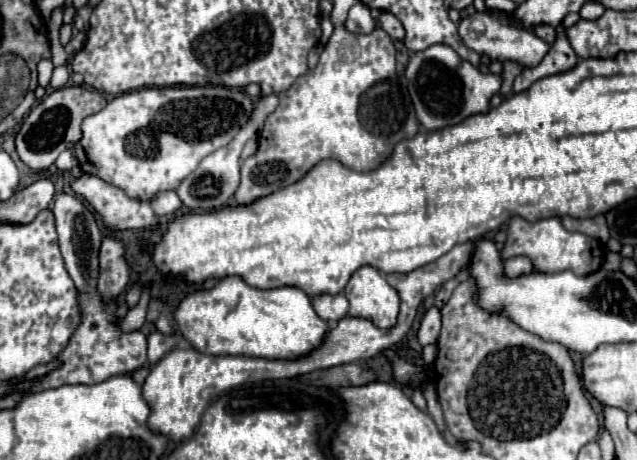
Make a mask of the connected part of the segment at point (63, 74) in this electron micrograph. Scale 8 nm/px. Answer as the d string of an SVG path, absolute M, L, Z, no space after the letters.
M67 66L55 68L53 70L53 76L51 76L51 86L57 90L57 88L67 86L67 82L69 82L69 70L67 70Z

